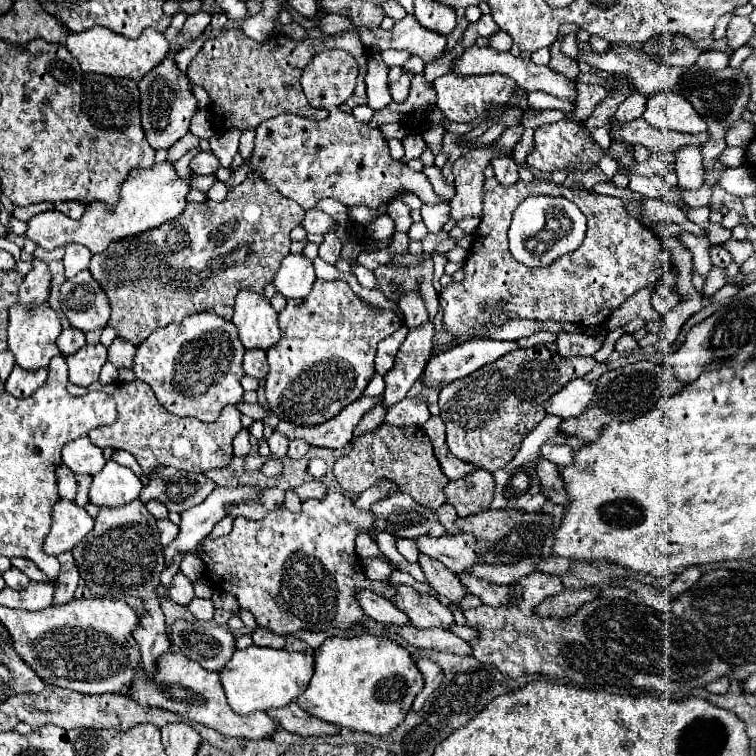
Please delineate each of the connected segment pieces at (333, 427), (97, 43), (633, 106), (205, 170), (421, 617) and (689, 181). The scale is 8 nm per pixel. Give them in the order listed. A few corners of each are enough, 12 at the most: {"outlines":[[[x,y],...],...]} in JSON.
{"outlines":[[[370,396],[348,404],[318,426],[280,420],[274,432],[310,446],[342,450],[362,414],[378,402]],[[94,26],[66,48],[84,72],[140,80],[170,44],[154,28],[136,40]],[[630,92],[618,106],[614,126],[642,118],[646,98]],[[198,152],[190,160],[194,174],[214,174],[220,168],[212,152]],[[396,586],[394,606],[416,628],[454,626],[454,614],[434,596]],[[702,150],[676,152],[678,186],[698,190],[704,184]]]}

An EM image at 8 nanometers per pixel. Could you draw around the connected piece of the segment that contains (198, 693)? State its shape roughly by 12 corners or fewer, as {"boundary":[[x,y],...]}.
{"boundary":[[180,652],[144,666],[128,696],[224,736],[258,740],[276,722],[234,714],[218,674]]}

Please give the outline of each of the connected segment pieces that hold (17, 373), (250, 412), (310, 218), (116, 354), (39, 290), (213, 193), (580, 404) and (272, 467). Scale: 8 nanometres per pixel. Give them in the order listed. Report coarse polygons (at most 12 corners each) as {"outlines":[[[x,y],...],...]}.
{"outlines":[[[14,366],[6,392],[28,398],[46,382],[48,370]],[[238,402],[242,414],[252,420],[264,420],[270,414],[262,410],[258,404]],[[308,210],[302,228],[308,234],[330,232],[334,220],[328,214]],[[116,338],[108,348],[108,362],[130,368],[136,346]],[[32,260],[18,302],[30,306],[46,302],[50,294],[50,270],[42,260]],[[222,182],[206,192],[206,198],[224,202],[228,194]],[[570,380],[542,402],[546,414],[578,416],[592,400],[594,384]],[[278,458],[270,460],[260,468],[264,476],[280,476],[284,466]]]}

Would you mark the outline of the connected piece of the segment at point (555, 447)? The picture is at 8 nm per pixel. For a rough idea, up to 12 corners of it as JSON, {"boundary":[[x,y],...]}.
{"boundary":[[550,444],[540,448],[546,460],[558,466],[572,462],[572,448],[568,444]]}

